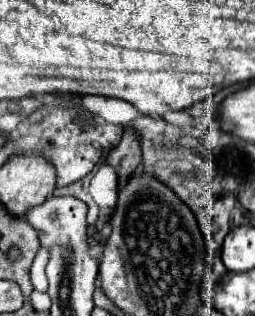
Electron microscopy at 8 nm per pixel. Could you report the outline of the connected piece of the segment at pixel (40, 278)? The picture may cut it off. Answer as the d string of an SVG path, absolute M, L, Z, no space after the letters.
M40 248L34 262L32 262L32 268L30 268L30 280L32 280L32 286L40 292L46 292L48 288L48 280L46 280L46 274L44 274L44 268L46 268L46 262L48 262L48 250L46 248Z

